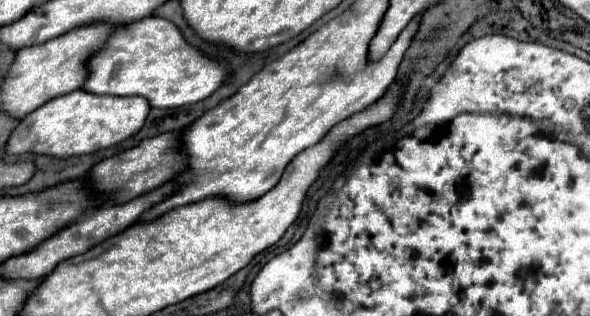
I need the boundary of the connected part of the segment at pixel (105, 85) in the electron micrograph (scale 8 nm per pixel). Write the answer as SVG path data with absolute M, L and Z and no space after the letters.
M147 16L117 26L105 44L87 60L85 92L111 96L143 96L153 108L179 108L211 96L227 78L227 66L203 56L185 42L179 28L163 18Z

